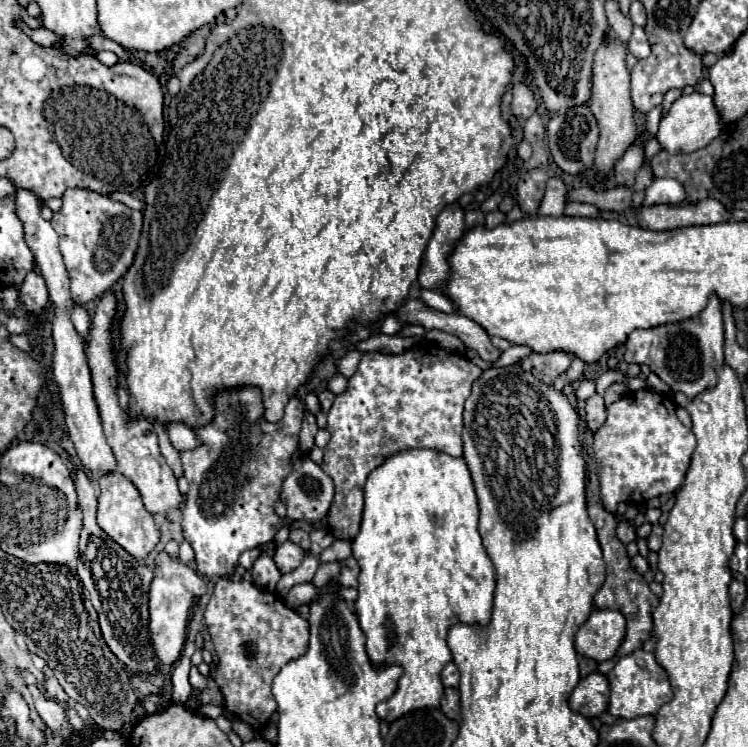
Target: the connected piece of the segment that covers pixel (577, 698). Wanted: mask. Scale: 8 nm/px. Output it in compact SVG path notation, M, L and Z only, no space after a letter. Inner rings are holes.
M601 673L583 677L569 697L569 707L585 717L597 717L607 709L609 681Z

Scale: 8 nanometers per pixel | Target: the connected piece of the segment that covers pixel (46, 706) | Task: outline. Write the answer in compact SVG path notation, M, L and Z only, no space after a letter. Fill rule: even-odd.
M29 687L31 693L33 693L33 701L35 701L35 709L39 713L39 717L43 719L43 723L47 725L47 729L51 731L57 731L65 719L67 719L67 713L65 713L65 705L55 701L55 699L49 699L45 697L37 687Z

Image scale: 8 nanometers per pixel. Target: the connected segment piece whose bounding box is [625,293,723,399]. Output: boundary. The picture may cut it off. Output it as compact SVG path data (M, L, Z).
M713 293L707 307L687 321L635 329L625 341L625 361L645 363L673 391L681 391L689 399L713 387L717 383L717 367L723 365L723 315L719 297Z

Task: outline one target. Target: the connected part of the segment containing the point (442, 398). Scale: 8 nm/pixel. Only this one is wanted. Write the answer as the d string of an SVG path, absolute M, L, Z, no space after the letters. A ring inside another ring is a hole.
M427 343L421 347L413 347L403 353L365 353L359 361L355 375L349 379L349 385L343 393L339 393L333 401L333 407L327 415L327 431L331 433L329 443L323 449L323 471L335 481L335 499L327 517L327 525L335 539L351 541L361 527L363 515L363 485L367 475L379 467L387 457L395 451L427 447L449 453L453 457L463 455L463 403L471 393L473 381L481 375L481 369L471 363L465 355L451 353L439 345Z

